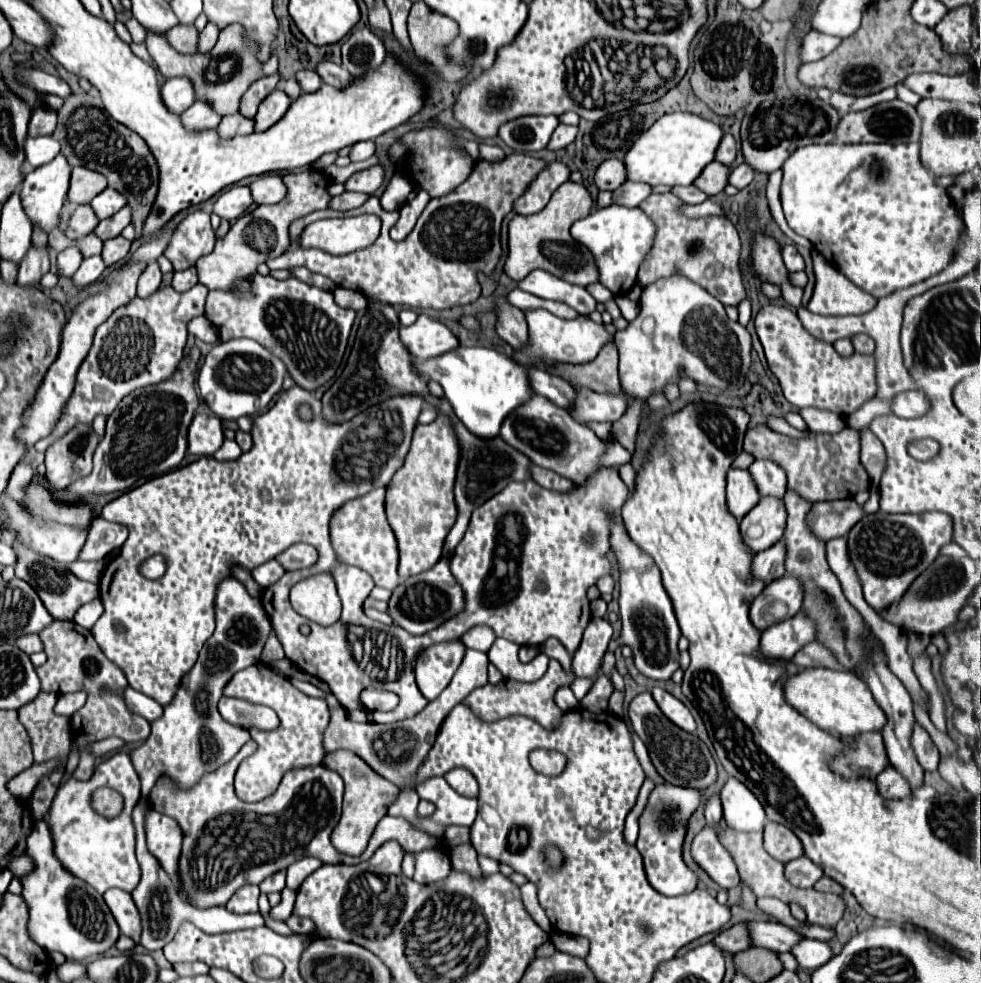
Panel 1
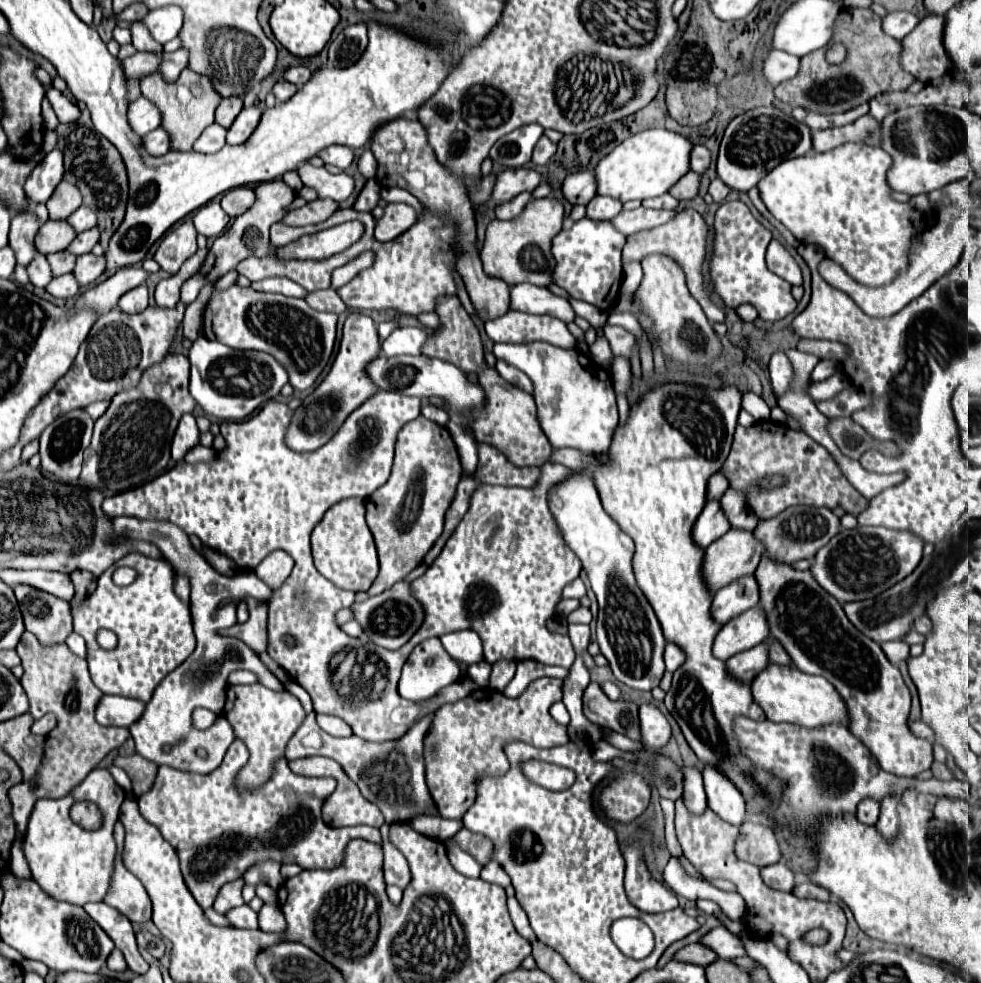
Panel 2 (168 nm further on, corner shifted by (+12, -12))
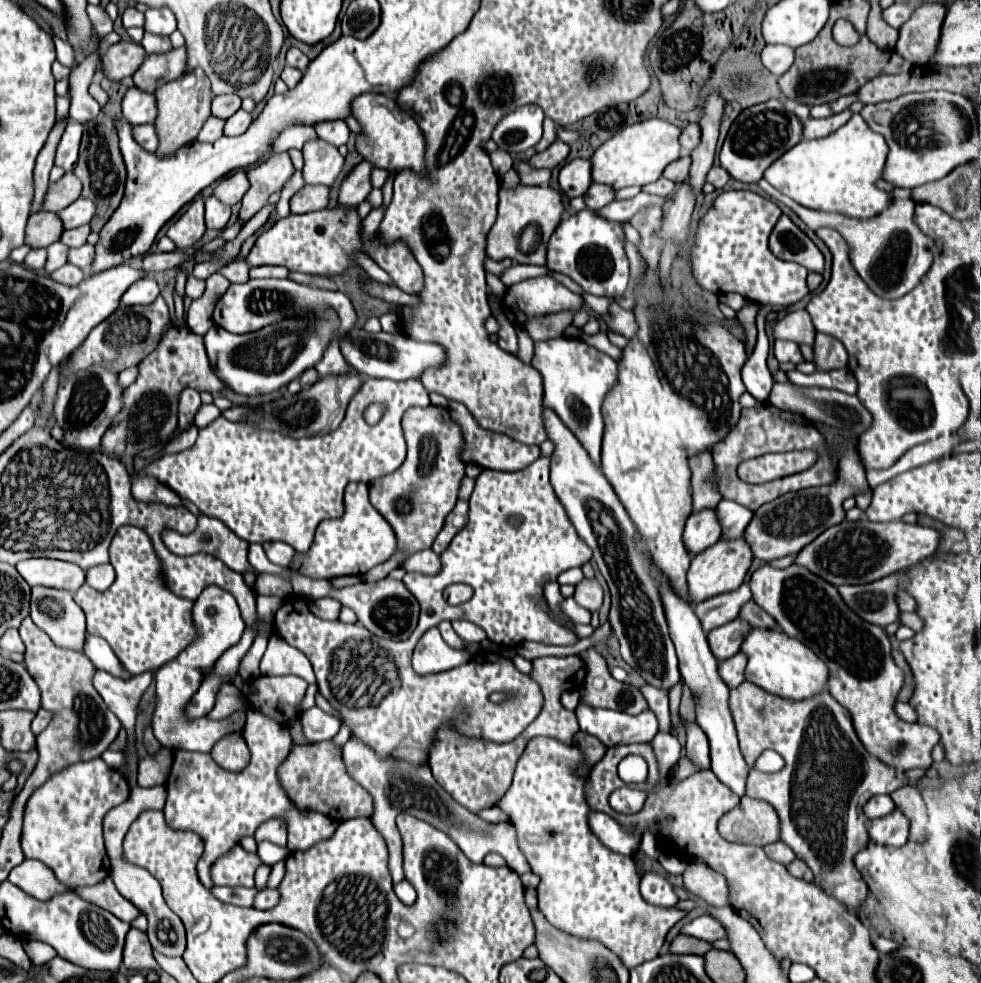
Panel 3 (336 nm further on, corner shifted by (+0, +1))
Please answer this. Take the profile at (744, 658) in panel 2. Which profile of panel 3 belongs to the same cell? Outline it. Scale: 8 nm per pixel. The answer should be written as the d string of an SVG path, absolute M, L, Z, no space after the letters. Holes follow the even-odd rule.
M739 652L739 654L719 662L719 674L723 676L723 680L729 688L735 688L741 682L745 682L745 666L747 666L747 656L743 652Z

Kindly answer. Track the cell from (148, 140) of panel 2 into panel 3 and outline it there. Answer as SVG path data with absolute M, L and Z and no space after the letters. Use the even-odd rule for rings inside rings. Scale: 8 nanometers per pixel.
M143 124L143 126L133 126L133 136L135 140L139 140L139 144L143 148L147 148L147 152L155 152L159 146L159 136L153 124Z

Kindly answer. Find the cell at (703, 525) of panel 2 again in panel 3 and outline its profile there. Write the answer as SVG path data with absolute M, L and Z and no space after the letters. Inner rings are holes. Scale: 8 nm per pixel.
M705 508L689 516L683 532L685 534L683 542L687 544L687 550L691 550L693 554L699 554L711 544L715 544L721 538L721 532L723 530L715 508Z

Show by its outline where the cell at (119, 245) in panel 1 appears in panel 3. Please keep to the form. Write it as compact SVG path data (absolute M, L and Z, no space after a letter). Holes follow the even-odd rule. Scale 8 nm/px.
M83 244L81 248L69 250L69 262L79 266L79 268L89 268L95 260L95 246L93 244Z

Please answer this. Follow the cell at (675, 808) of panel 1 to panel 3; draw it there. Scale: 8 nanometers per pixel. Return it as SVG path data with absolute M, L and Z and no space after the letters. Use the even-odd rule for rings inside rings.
M643 872L641 876L641 896L653 906L675 906L679 902L673 882L657 872Z

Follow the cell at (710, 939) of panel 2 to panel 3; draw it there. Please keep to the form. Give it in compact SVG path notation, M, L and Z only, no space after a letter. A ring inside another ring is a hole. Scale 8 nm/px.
M701 916L701 918L691 920L689 924L683 926L681 934L695 936L695 938L699 938L699 940L707 940L707 942L715 942L715 940L727 938L727 930L725 930L725 926L723 926L717 918L713 918L713 916Z

